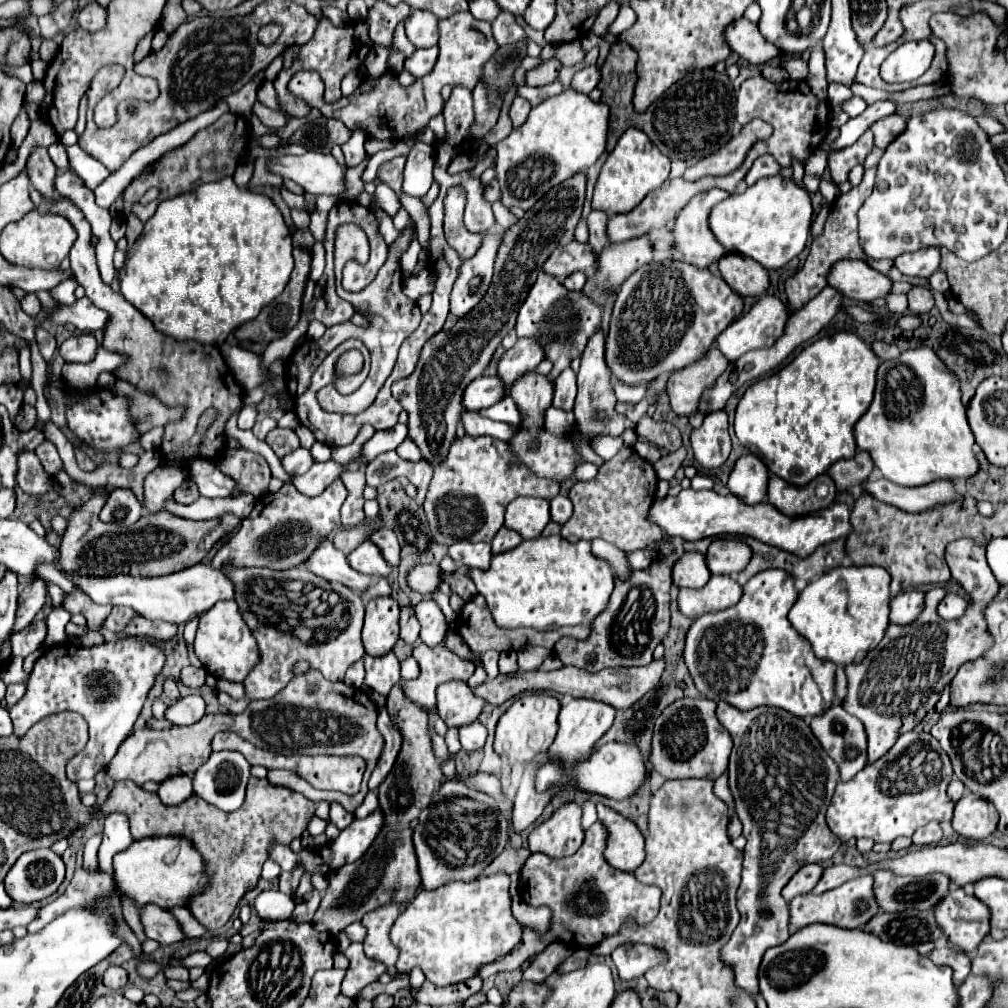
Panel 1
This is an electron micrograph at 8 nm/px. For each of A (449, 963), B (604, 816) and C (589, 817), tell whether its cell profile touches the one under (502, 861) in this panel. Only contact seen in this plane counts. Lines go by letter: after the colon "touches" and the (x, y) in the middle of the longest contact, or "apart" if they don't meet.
A: touches (495, 872)
B: apart
C: apart

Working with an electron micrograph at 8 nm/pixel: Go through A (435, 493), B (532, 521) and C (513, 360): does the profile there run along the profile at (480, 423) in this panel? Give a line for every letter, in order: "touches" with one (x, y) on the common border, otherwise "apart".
A: touches (486, 435)
B: apart
C: apart

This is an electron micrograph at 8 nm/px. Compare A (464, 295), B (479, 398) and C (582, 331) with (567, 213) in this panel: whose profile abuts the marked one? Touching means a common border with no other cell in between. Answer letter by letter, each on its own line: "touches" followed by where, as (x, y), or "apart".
A: touches (489, 284)
B: touches (465, 390)
C: touches (525, 299)

